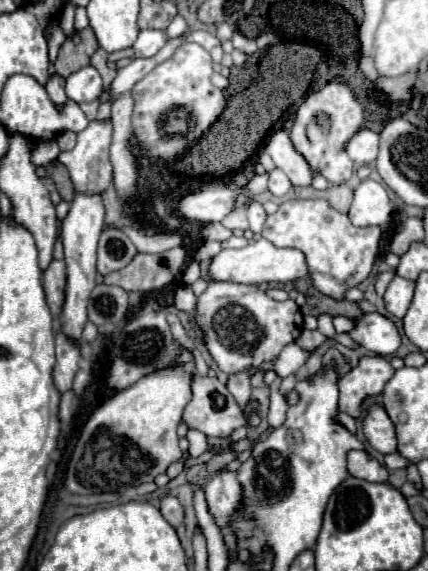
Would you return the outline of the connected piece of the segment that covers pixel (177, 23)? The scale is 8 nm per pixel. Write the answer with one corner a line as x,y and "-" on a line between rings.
176,16
172,20
172,24
166,28
168,38
178,38
178,36
184,36
186,32
188,32
188,24
186,24
186,20
182,16

